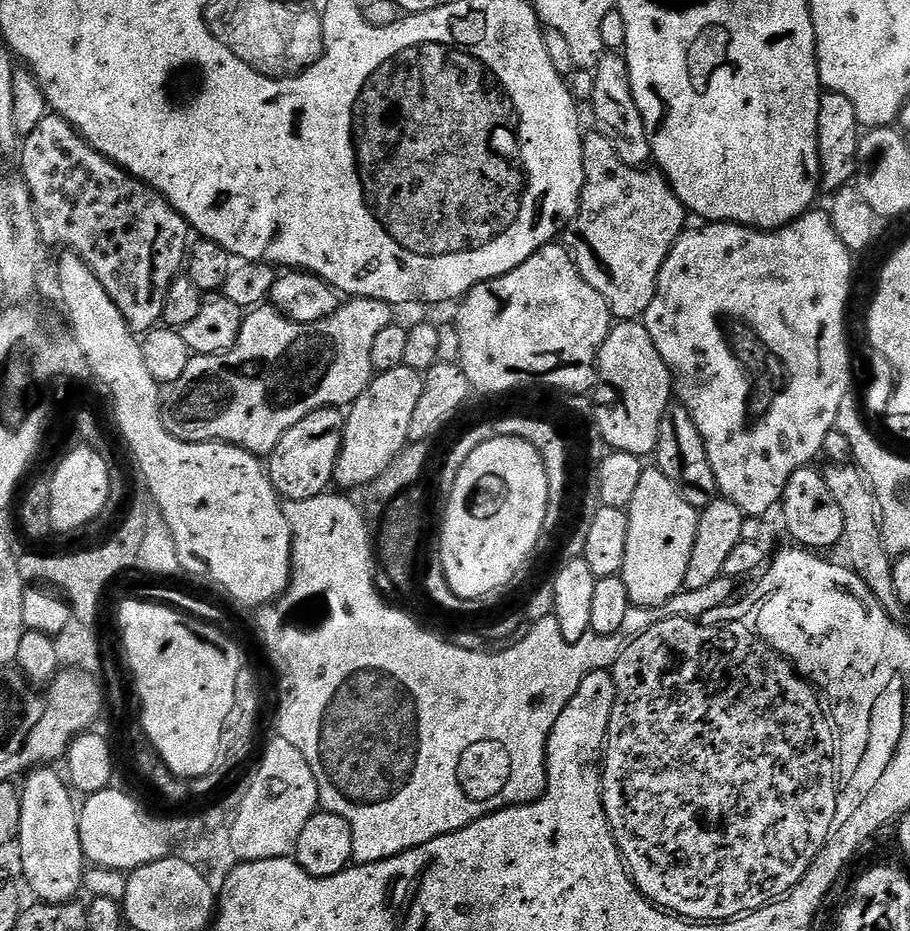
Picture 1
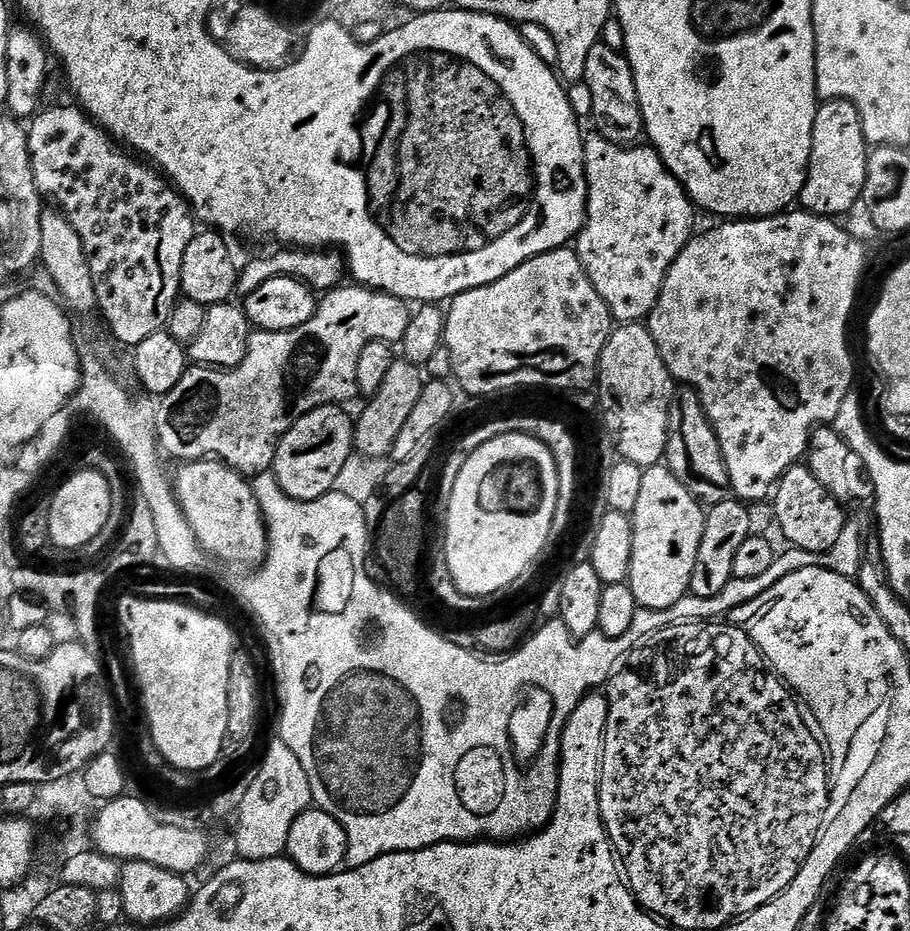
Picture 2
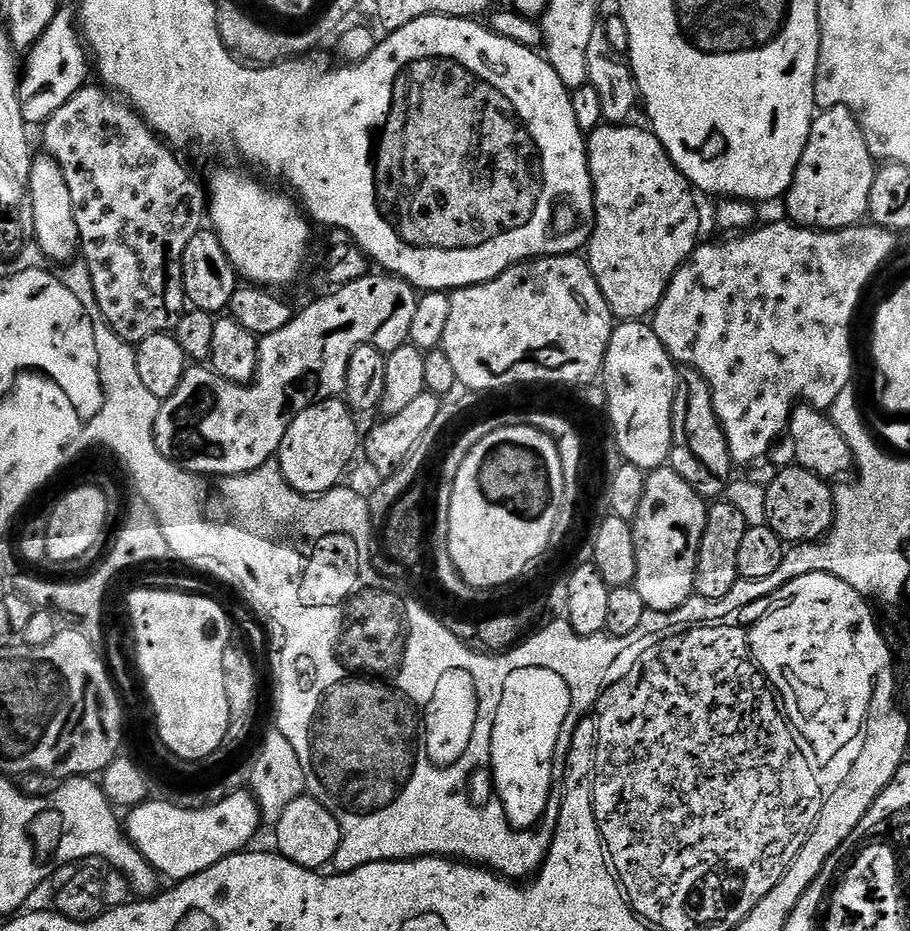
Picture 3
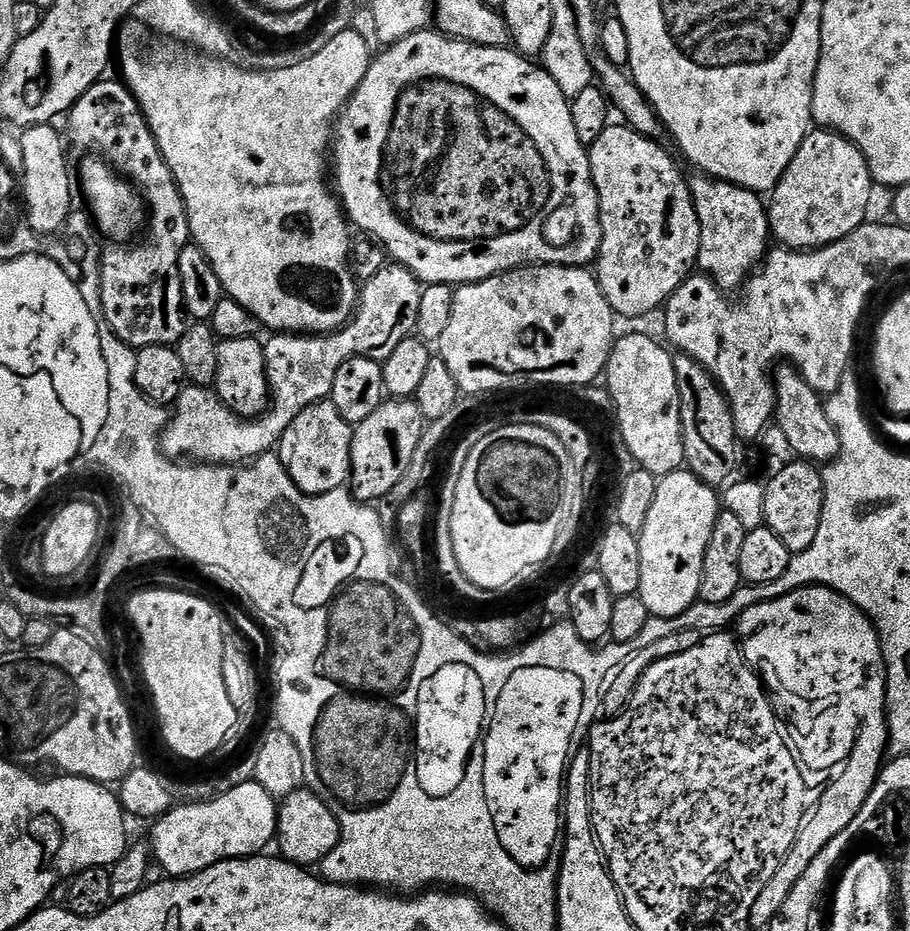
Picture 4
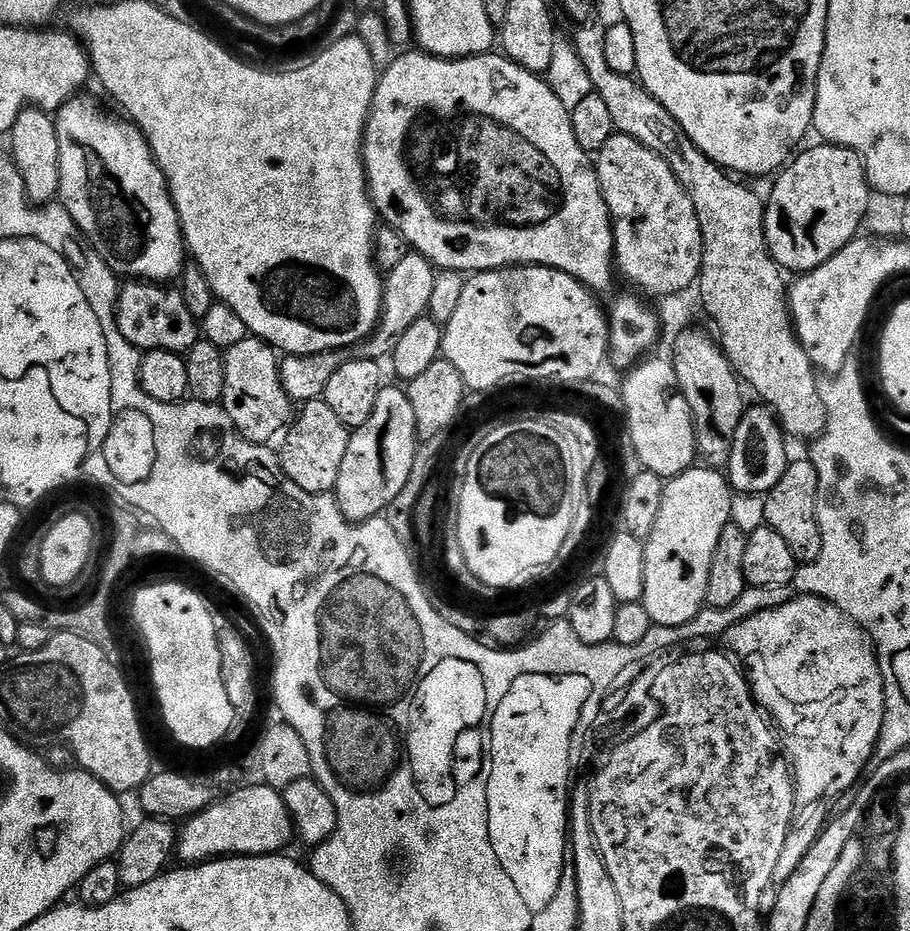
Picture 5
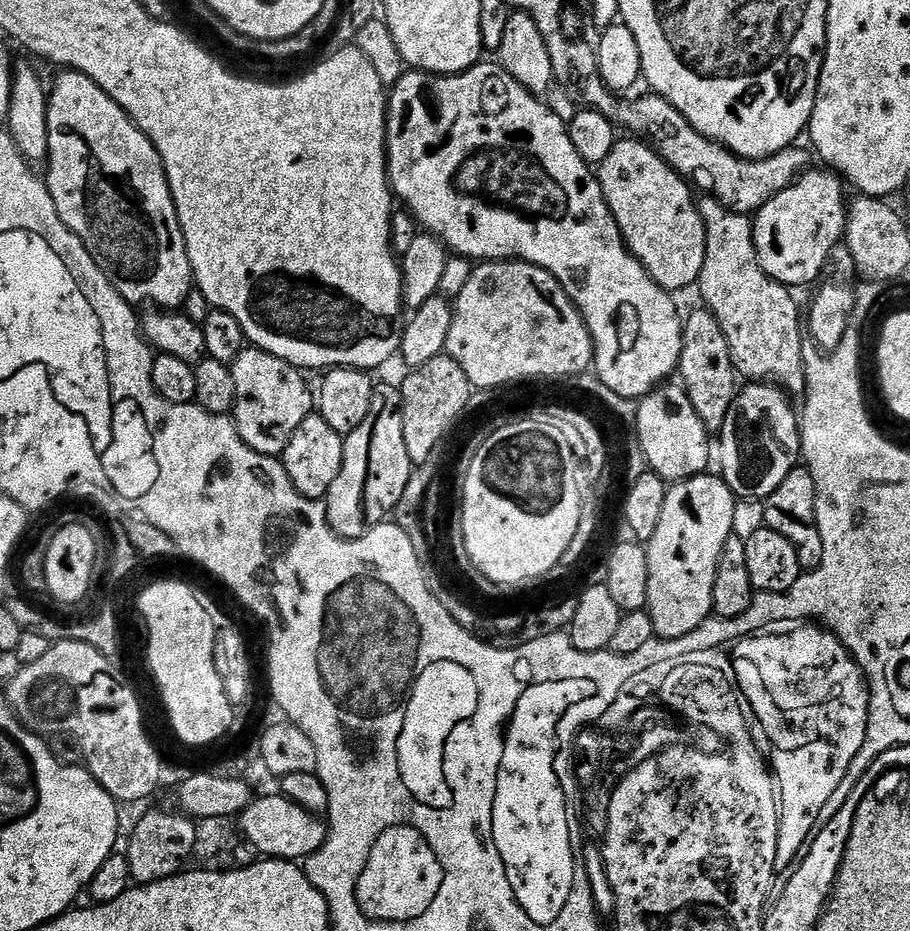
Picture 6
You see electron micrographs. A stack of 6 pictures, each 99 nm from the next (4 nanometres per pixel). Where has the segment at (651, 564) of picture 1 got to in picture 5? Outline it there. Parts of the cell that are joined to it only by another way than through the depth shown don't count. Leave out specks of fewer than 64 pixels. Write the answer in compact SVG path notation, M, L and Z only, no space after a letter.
M693 466L681 476L673 476L665 483L658 522L654 522L654 530L648 535L644 545L646 586L642 602L646 606L646 614L650 614L653 624L658 626L682 626L682 622L690 622L690 618L694 618L694 614L698 614L705 607L710 558L714 558L714 546L718 546L718 538L732 518L734 493L727 475L712 466L700 467Z

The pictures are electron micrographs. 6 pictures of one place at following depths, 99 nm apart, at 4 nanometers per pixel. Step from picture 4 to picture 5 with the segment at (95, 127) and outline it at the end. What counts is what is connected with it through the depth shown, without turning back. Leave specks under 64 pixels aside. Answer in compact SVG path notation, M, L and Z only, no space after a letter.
M134 280L125 283L116 298L116 325L122 338L141 353L166 350L187 354L202 336L198 320L186 308L181 289L160 282Z

